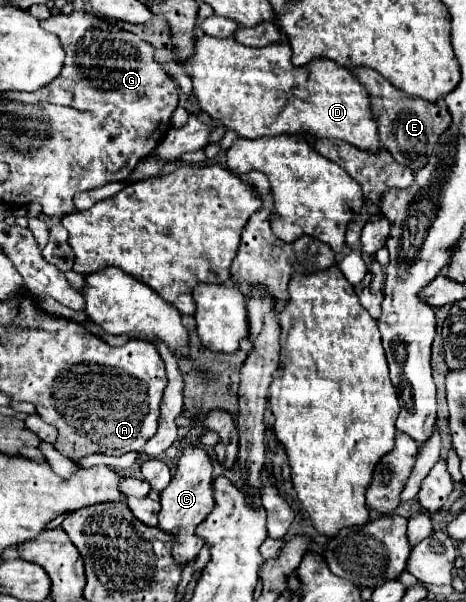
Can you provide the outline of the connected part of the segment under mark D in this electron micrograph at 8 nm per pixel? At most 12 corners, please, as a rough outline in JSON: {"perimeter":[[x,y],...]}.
{"perimeter":[[202,35],[202,111],[240,137],[308,133],[380,151],[370,95],[290,45]]}

